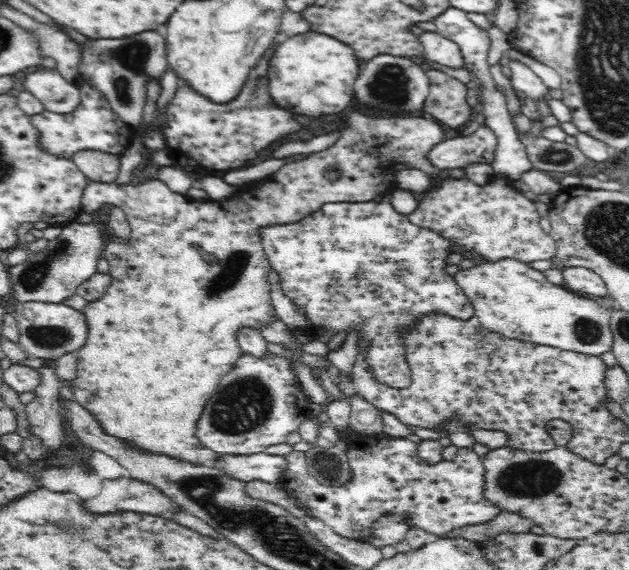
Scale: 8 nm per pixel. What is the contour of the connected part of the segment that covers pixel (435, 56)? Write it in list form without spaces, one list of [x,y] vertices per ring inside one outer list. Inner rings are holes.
[[[423,31],[418,39],[422,42],[424,55],[434,62],[448,67],[464,67],[460,46],[447,36],[443,36],[438,31]]]

